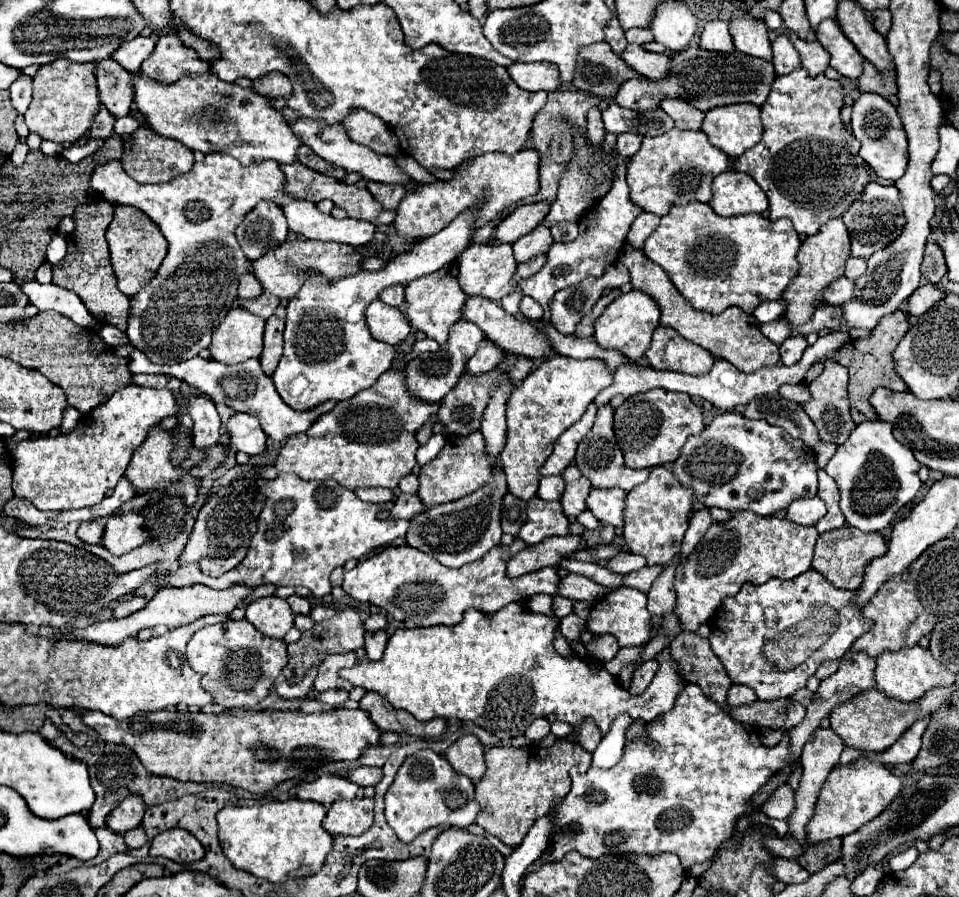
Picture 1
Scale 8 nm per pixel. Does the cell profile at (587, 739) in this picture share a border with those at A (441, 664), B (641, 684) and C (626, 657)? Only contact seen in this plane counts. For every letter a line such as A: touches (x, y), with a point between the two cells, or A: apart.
A: touches (594, 722)
B: apart
C: apart

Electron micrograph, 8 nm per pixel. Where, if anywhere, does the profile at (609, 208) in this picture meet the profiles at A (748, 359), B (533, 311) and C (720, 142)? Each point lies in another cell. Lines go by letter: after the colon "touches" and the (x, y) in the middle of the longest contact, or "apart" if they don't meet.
A: touches (620, 250)
B: touches (534, 299)
C: apart

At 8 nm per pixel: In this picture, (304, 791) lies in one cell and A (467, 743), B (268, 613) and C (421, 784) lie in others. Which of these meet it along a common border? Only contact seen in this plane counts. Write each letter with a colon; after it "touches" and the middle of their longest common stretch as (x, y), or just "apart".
A: apart
B: apart
C: apart

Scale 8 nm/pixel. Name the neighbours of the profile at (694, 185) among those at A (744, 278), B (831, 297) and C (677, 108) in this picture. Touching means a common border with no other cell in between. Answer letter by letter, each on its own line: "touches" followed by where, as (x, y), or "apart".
A: touches (685, 205)
B: apart
C: touches (686, 129)

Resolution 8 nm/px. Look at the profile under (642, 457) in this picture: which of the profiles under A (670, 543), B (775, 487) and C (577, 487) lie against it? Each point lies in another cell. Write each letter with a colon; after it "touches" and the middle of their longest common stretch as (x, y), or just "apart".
A: touches (659, 465)
B: touches (685, 442)
C: apart

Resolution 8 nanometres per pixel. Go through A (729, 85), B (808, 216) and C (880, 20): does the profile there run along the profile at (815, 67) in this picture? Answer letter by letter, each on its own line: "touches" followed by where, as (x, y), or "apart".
A: apart
B: touches (809, 74)
C: apart

